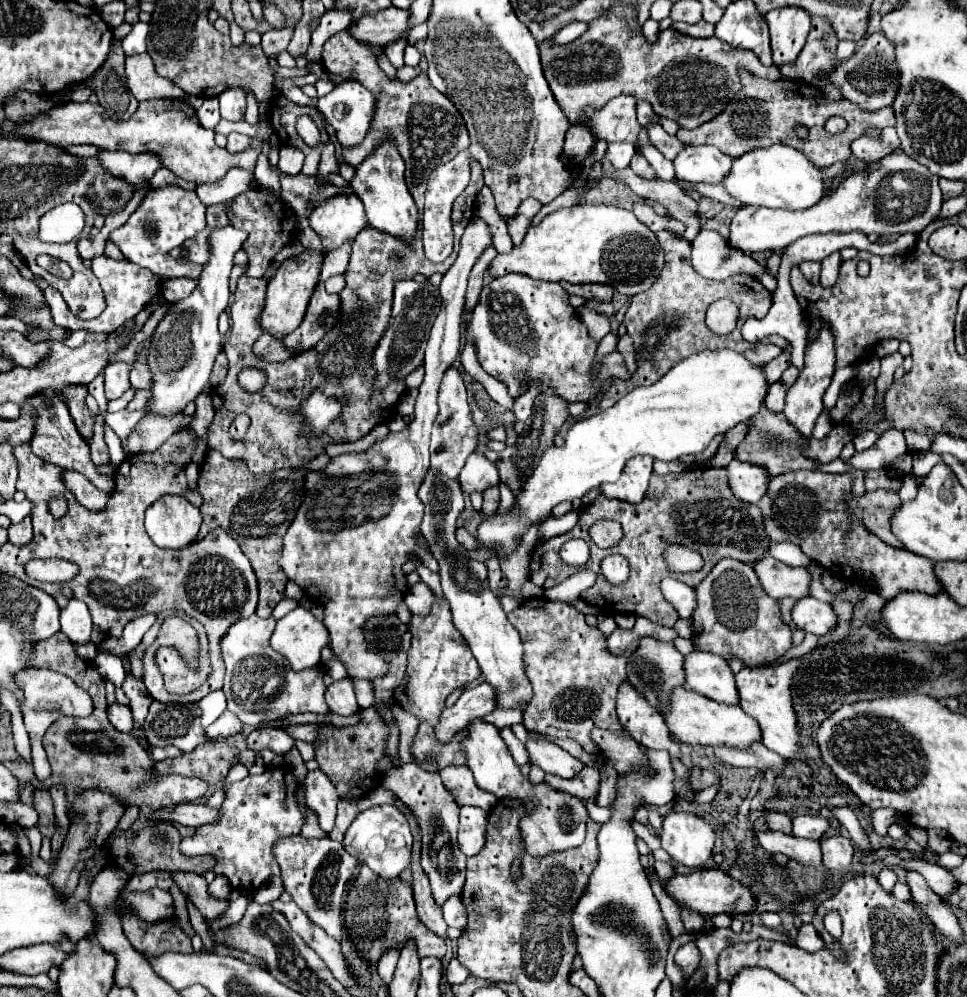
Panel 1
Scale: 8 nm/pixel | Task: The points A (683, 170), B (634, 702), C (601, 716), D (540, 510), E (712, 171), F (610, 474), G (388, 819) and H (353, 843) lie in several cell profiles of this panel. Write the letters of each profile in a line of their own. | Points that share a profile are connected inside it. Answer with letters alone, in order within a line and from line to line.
A E
B
C
D F
G H

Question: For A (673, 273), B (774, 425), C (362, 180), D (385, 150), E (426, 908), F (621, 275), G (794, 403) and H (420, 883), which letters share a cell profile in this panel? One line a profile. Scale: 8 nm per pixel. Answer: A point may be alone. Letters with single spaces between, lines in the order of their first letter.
A
B
C D
E H
F
G

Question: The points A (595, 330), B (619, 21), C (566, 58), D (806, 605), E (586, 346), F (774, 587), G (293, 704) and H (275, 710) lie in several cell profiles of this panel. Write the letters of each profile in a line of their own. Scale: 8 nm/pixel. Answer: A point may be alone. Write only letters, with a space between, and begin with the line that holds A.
A
B C
D
E
F
G H

